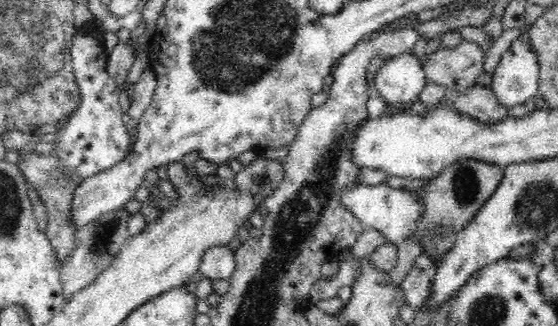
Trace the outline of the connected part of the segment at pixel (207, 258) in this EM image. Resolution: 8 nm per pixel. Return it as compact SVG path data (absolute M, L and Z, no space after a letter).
M225 244L225 246L213 245L211 248L207 248L200 265L199 274L211 281L218 278L228 281L237 266L234 252L229 244Z

